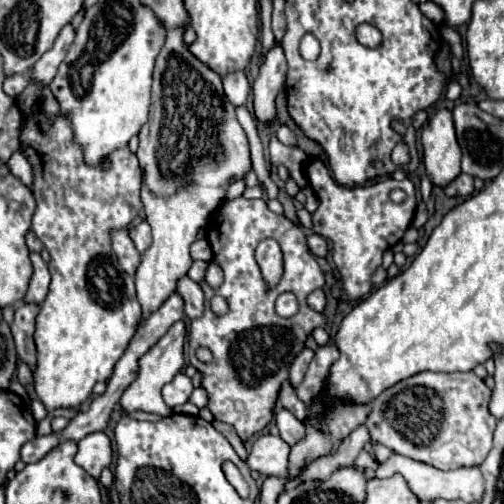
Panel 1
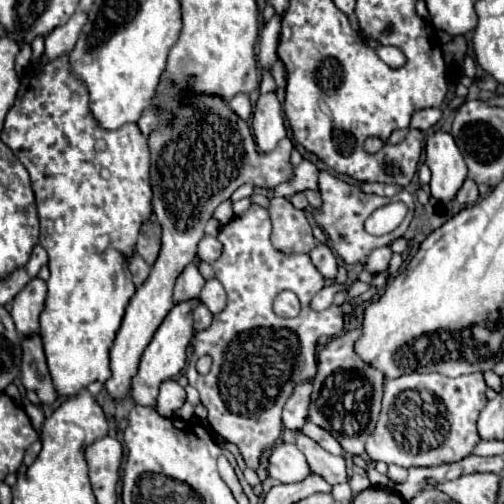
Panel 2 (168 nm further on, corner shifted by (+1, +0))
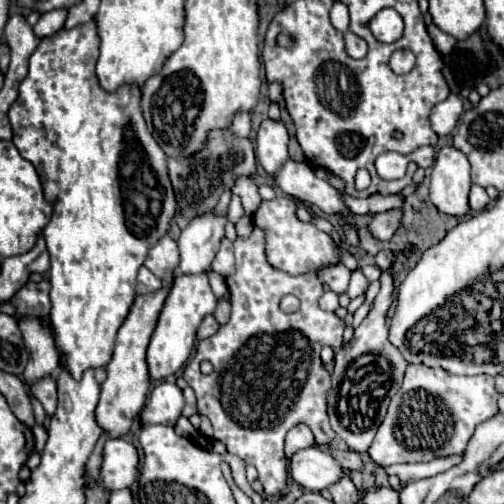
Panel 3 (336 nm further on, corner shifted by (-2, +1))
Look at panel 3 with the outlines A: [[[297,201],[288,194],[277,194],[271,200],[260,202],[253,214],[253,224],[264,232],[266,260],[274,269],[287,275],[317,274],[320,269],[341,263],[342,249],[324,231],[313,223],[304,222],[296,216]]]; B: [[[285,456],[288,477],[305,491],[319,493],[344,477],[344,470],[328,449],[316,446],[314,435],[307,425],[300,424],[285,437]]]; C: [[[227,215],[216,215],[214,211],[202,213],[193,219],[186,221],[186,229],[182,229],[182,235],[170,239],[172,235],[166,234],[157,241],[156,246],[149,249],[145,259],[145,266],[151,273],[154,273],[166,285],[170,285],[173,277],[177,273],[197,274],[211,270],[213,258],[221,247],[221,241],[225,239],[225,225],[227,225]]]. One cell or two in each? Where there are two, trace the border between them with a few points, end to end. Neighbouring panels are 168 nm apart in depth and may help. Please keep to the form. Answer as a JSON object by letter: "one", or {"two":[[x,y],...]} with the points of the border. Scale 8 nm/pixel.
{"A":"one","B":{"two":[[315,446],[298,450],[289,460]]},"C":{"two":[[176,238],[179,254],[178,272]]}}

